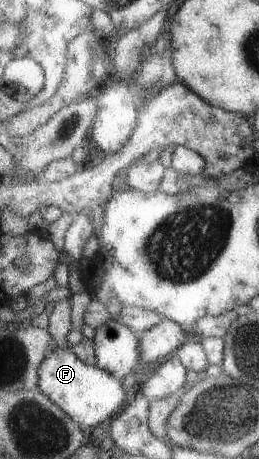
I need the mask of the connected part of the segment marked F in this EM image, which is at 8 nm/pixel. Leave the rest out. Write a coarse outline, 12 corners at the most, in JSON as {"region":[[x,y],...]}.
{"region":[[53,346],[38,388],[86,430],[127,399],[117,376]]}

